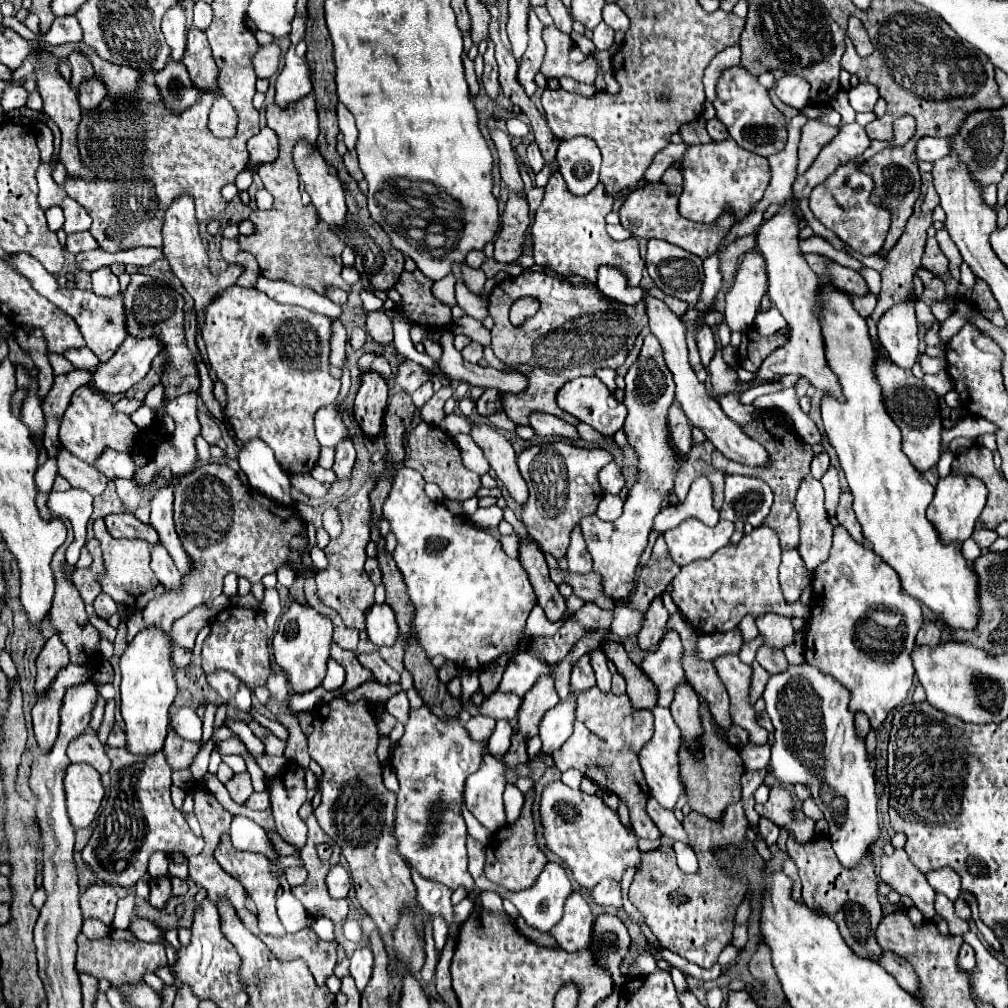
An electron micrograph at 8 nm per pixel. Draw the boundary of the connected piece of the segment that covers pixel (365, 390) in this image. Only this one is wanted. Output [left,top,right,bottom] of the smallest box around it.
[354,373,388,439]

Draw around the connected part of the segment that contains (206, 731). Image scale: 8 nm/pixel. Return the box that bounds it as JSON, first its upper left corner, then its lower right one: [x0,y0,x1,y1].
[202,703,218,743]

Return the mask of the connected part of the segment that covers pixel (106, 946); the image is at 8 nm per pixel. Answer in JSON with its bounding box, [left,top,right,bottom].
[76,935,166,989]

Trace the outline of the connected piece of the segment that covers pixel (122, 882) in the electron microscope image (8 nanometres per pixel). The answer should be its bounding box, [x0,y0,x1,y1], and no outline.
[82,745,204,887]

